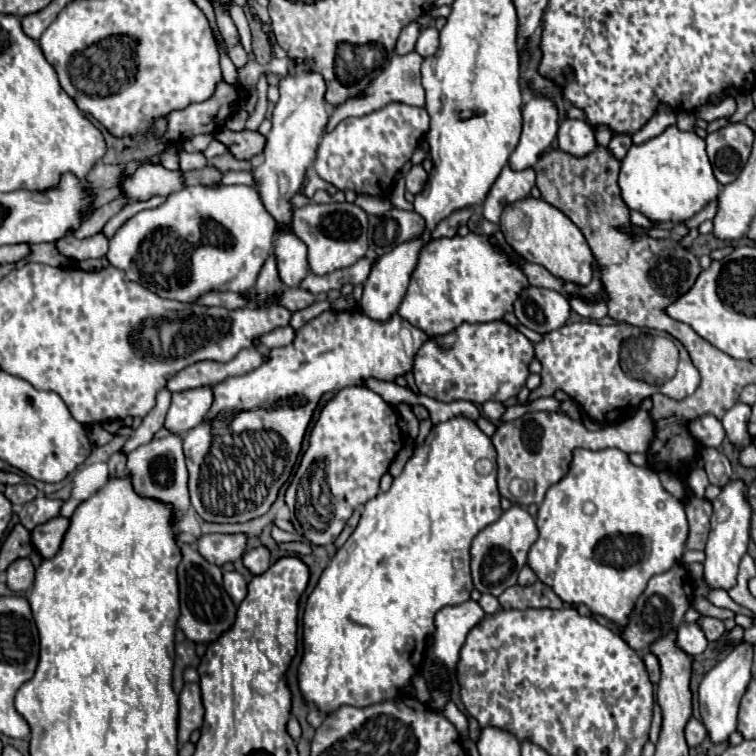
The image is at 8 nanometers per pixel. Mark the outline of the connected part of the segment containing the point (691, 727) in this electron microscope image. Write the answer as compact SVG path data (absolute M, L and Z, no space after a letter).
M690 719L688 721L688 725L686 725L686 741L688 741L688 745L690 747L696 747L696 745L700 745L704 739L708 737L708 731L706 731L706 727L704 727L704 723L700 721L700 719Z

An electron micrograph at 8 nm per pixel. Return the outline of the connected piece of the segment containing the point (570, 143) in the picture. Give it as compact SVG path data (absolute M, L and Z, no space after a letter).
M564 119L558 129L558 145L562 151L574 157L584 157L590 153L590 149L594 149L596 139L586 121Z

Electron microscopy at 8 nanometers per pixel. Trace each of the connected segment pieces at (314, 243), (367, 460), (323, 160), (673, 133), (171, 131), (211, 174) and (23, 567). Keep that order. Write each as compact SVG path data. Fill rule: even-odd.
M308 203L302 209L294 209L292 223L282 231L294 233L308 247L308 263L312 273L328 275L336 269L350 267L368 251L368 213L354 203Z
M368 387L340 389L322 409L310 433L310 445L286 491L290 523L316 547L332 545L358 505L378 493L380 477L388 471L394 453L402 447L394 407ZM326 467L326 479L324 479Z
M390 103L364 117L348 117L332 133L324 133L314 169L324 181L340 191L350 189L358 195L384 197L426 133L428 113L424 109L406 103Z
M670 125L660 135L628 149L622 159L618 185L622 189L622 199L630 209L662 223L678 223L694 217L720 193L720 183L708 161L706 141L694 131L680 131L676 125Z
M218 83L218 89L210 101L188 105L182 111L174 111L168 117L168 131L164 135L166 143L184 143L200 133L214 133L220 129L228 117L228 105L240 97L236 85Z
M202 167L202 169L194 169L194 171L184 171L184 185L212 185L220 179L220 171L216 171L214 167Z
M18 559L8 569L8 587L12 591L30 591L34 585L34 565L30 559Z

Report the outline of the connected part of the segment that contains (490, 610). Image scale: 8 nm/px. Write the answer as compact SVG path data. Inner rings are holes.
M482 595L480 601L478 601L478 605L482 607L482 611L484 611L486 615L494 615L496 611L500 611L498 599L496 599L496 597L490 597L490 595Z

